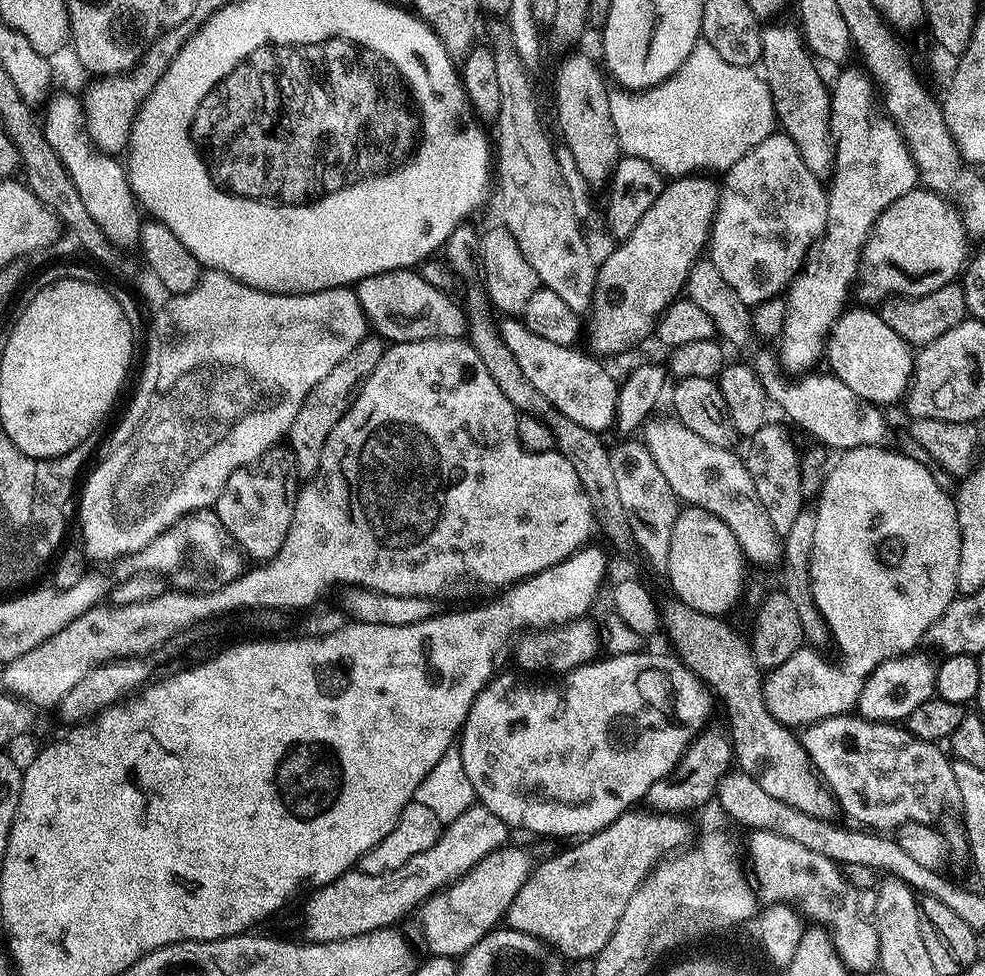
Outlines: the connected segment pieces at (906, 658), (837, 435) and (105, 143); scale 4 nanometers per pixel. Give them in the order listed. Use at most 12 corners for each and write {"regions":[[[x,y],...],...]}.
{"regions":[[[920,650],[864,680],[863,719],[904,722],[933,699],[937,665]],[[758,368],[769,401],[825,449],[874,448],[890,429],[835,374],[787,384]],[[163,29],[133,68],[80,98],[89,143],[125,151],[140,104],[195,32]]]}

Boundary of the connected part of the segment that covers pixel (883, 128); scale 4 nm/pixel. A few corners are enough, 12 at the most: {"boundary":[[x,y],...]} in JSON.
{"boundary":[[848,66],[824,235],[786,289],[783,371],[825,359],[873,225],[917,170]]}

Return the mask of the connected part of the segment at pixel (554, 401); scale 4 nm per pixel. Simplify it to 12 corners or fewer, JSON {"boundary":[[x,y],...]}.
{"boundary":[[519,319],[500,333],[530,384],[586,430],[618,420],[618,380]]}

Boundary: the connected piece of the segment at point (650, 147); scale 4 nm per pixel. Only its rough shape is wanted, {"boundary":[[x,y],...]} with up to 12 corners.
{"boundary":[[706,42],[610,95],[621,153],[723,174],[778,128],[763,75]]}

